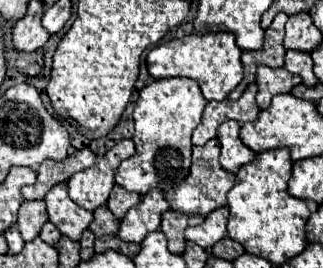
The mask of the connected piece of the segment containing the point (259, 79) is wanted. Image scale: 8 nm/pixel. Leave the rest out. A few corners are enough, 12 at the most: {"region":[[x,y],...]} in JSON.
{"region":[[258,67],[256,103],[266,109],[274,95],[302,79],[286,69]]}

